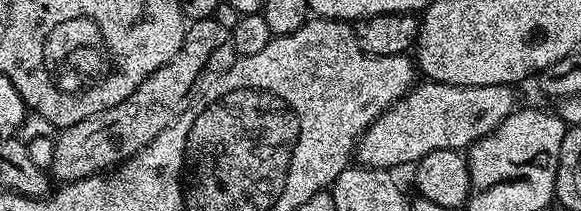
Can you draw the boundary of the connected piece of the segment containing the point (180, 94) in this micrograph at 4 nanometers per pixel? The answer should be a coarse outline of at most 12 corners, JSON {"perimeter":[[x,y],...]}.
{"perimeter":[[192,21],[181,52],[121,104],[55,138],[60,183],[102,175],[168,130],[236,60]]}

